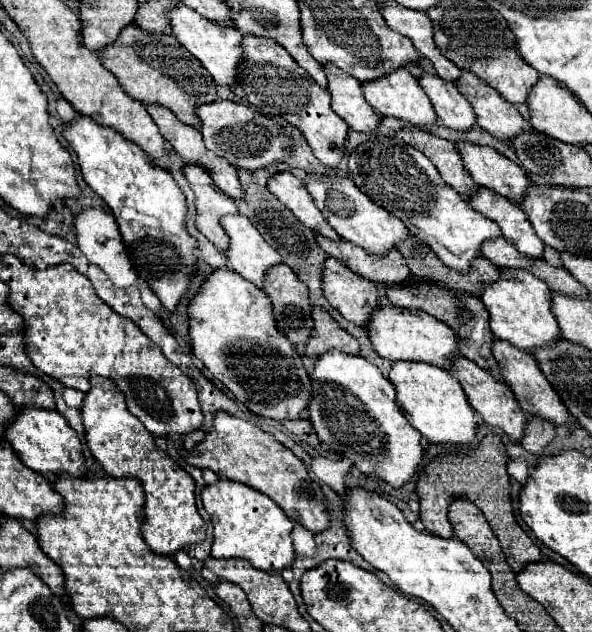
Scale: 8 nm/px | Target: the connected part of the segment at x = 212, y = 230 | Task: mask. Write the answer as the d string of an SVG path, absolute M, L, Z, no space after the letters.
M185 166L183 168L185 178L189 180L193 192L195 192L195 208L197 208L197 228L199 232L211 240L221 252L227 252L227 234L223 232L223 226L219 220L227 214L237 214L237 204L219 188L213 184L211 174L205 168L199 166Z

